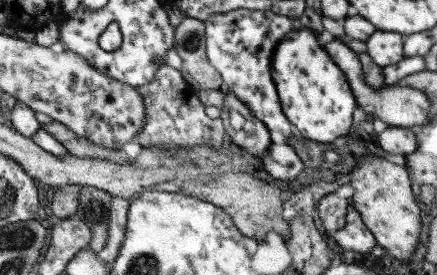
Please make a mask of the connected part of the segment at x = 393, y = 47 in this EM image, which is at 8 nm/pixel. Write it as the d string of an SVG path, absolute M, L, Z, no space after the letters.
M374 30L364 42L370 60L380 67L394 65L403 58L402 35Z

